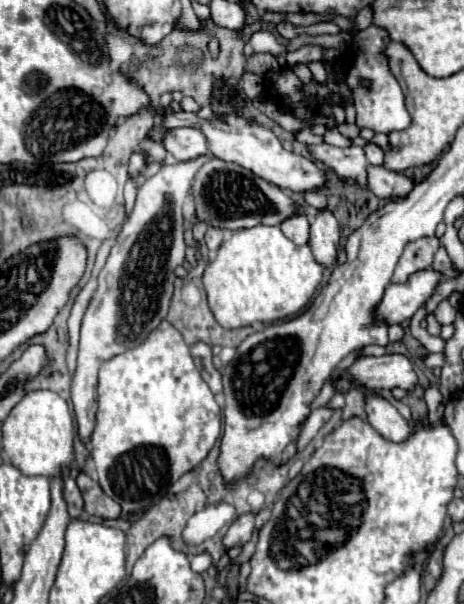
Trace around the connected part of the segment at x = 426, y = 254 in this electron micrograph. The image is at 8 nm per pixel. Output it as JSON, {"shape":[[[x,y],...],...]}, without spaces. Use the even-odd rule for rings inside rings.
{"shape":[[[436,236],[420,238],[420,240],[410,242],[404,248],[404,252],[402,252],[402,256],[400,256],[398,264],[396,264],[392,282],[396,284],[396,278],[408,278],[416,270],[430,268],[432,266],[432,258],[434,258],[434,254],[436,254],[438,248],[440,248],[440,240]]]}

